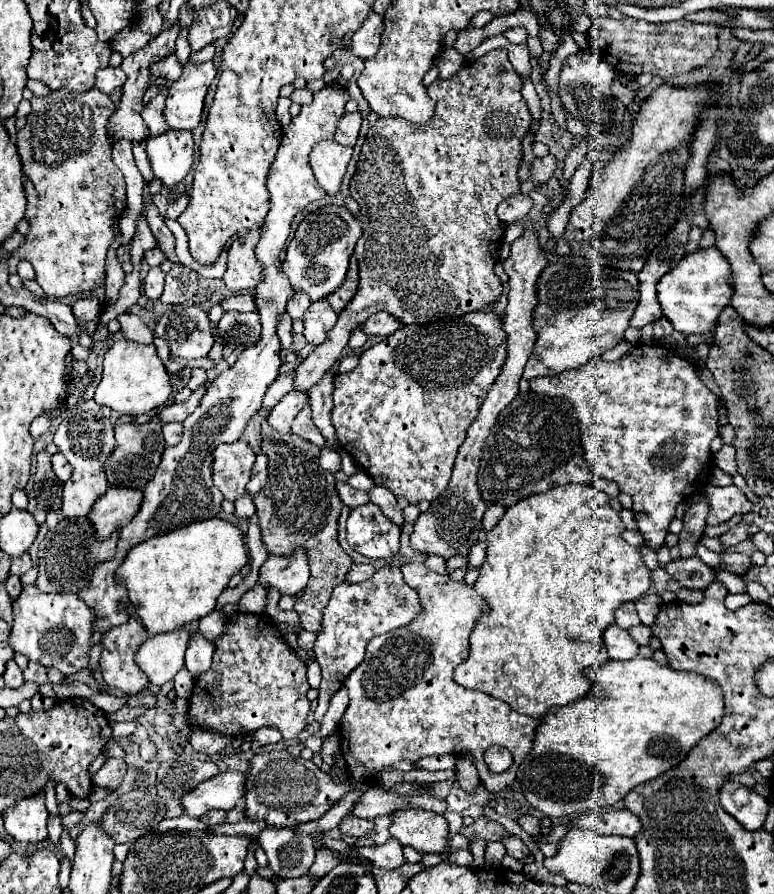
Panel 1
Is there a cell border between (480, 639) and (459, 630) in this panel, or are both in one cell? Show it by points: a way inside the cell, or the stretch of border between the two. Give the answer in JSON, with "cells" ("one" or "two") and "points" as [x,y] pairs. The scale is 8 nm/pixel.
{"cells":"two","points":[[479,596],[485,601],[486,611],[481,614],[474,630],[471,632],[469,638],[469,657],[461,665],[458,665],[454,671]]}

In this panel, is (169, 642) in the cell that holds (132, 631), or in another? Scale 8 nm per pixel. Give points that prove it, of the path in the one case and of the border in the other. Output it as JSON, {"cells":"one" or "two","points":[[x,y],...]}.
{"cells":"two","points":[[149,684],[148,676],[144,673],[143,669],[140,669],[135,658],[144,641],[149,640],[151,636]]}

